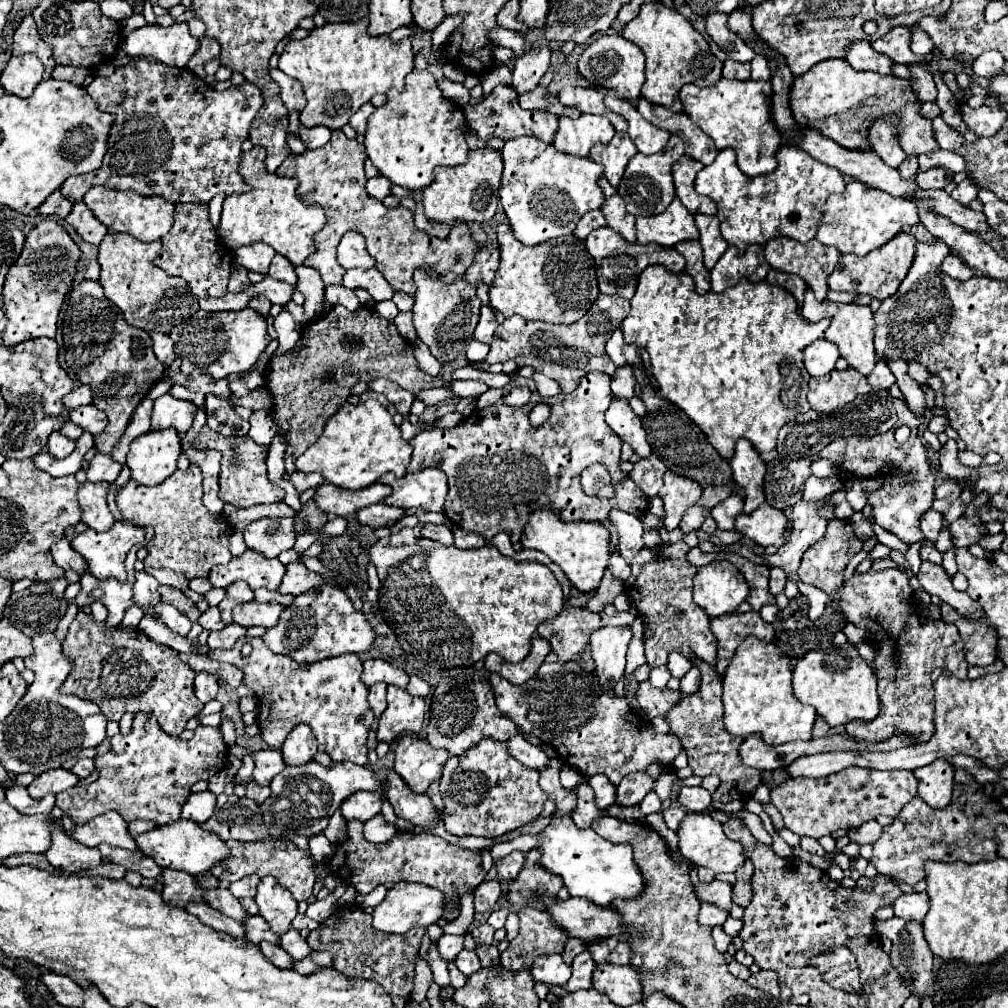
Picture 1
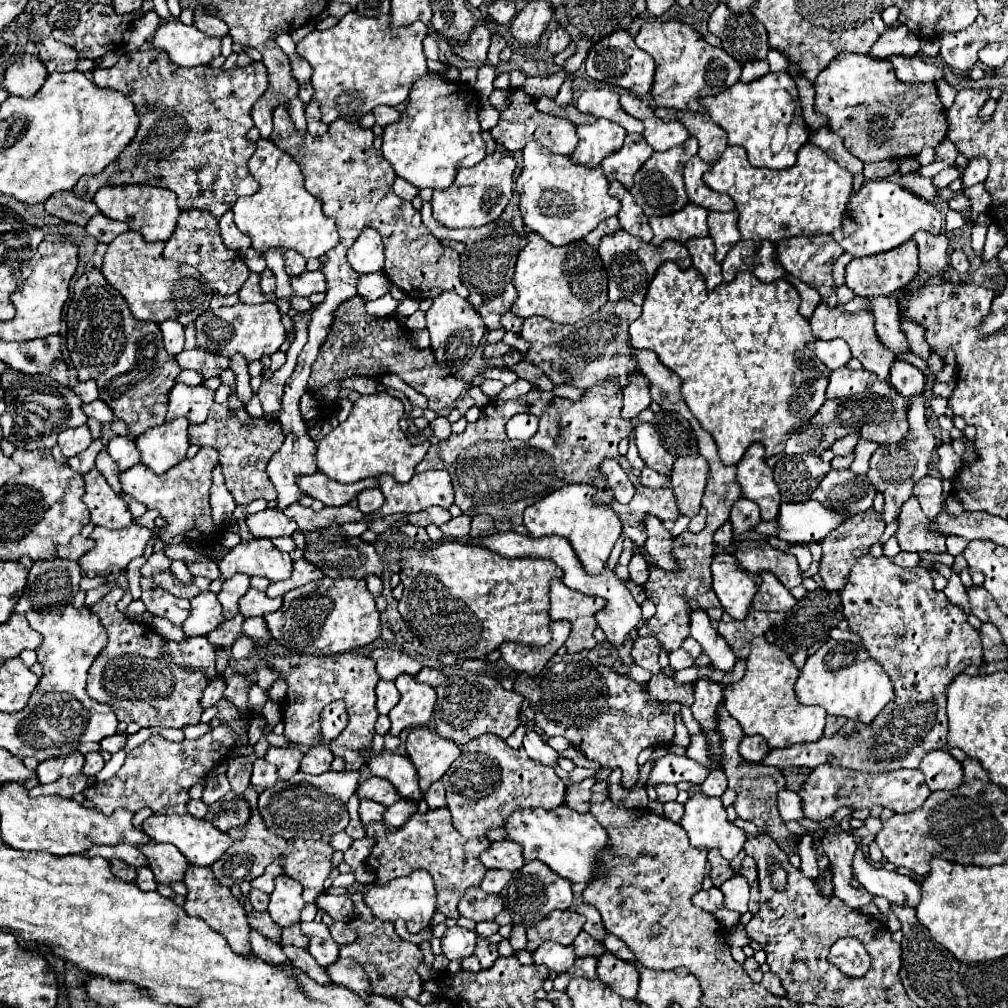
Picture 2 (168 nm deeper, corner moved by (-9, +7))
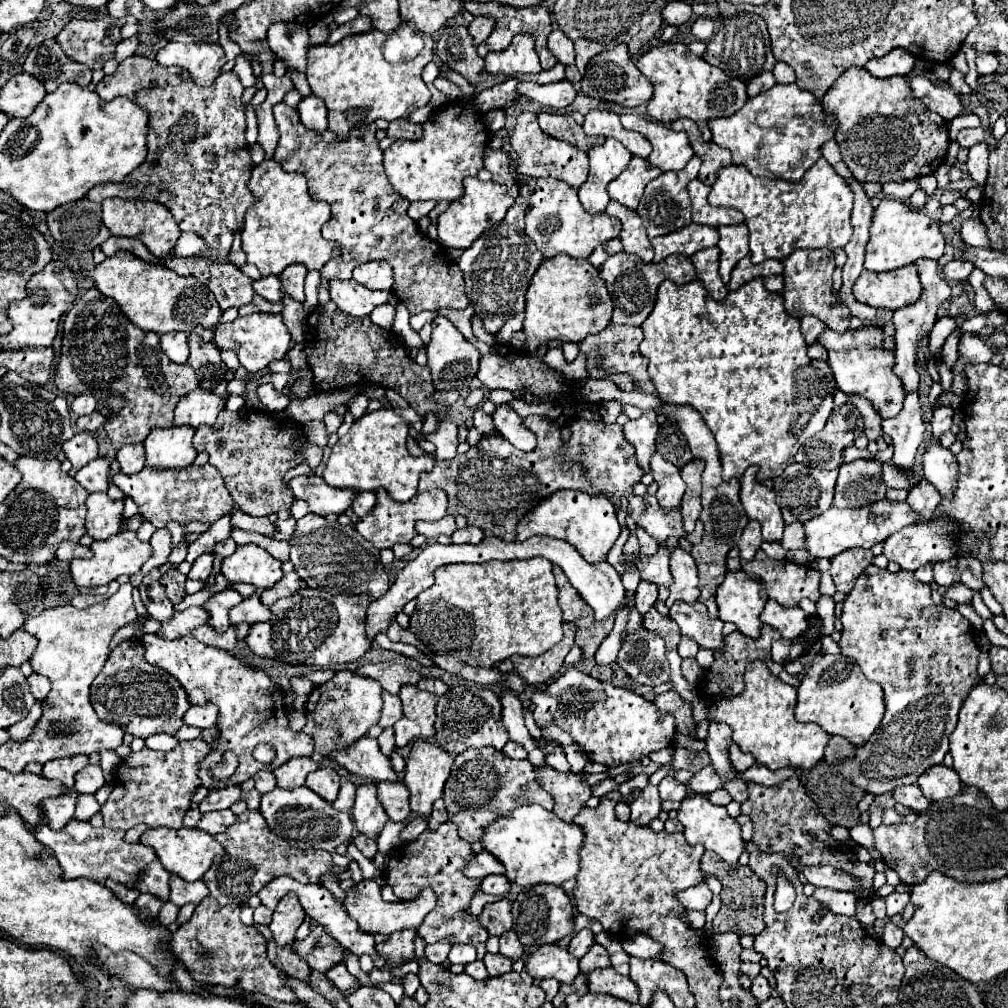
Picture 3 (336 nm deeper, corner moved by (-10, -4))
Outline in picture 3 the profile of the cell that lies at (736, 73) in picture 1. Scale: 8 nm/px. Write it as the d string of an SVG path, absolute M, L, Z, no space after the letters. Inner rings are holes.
M765 72L765 74L759 74L757 78L753 78L749 84L747 84L747 94L749 96L755 96L755 94L761 94L765 90L769 90L771 86L775 86L777 80L773 76L773 72Z

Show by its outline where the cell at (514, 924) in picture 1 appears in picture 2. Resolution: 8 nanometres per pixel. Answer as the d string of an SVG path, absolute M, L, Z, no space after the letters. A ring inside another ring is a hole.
M512 925L512 933L508 937L514 951L522 951L526 947L526 927L524 925Z

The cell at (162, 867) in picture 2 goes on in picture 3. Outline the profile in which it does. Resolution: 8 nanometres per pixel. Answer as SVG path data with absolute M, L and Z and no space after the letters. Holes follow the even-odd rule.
M175 874L171 876L171 896L169 900L177 906L185 906L185 904L199 904L203 902L203 898L209 894L207 886L203 880L197 880L197 882L185 882L181 878L177 878Z

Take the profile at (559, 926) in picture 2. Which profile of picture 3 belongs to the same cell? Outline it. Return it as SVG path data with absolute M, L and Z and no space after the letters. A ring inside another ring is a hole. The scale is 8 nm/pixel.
M581 930L569 944L569 952L575 956L575 958L583 958L587 954L587 950L591 948L593 944L593 932L591 930Z

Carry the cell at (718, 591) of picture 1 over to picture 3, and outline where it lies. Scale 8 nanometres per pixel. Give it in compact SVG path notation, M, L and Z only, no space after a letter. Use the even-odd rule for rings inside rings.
M727 572L723 584L717 588L719 618L723 622L733 622L737 630L753 640L761 634L761 610L765 608L769 596L761 580L741 572Z

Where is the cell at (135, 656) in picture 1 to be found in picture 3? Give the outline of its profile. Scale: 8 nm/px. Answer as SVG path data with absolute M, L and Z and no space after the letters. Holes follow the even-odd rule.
M139 640L121 642L91 684L91 704L101 720L117 724L137 738L145 740L159 732L173 736L183 726L183 714L191 704L181 684L167 672L147 664L143 652Z

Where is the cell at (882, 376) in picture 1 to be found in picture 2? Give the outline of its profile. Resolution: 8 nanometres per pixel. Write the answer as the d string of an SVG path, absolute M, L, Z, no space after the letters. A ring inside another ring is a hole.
M896 359L890 371L890 385L904 395L906 399L910 399L916 393L922 393L924 389L924 375L910 363Z

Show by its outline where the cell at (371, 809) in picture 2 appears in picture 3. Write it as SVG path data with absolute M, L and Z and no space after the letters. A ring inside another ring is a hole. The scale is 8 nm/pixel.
M365 782L357 786L357 798L351 812L351 818L361 834L375 840L383 828L383 824L389 820L379 798L377 798L377 784Z

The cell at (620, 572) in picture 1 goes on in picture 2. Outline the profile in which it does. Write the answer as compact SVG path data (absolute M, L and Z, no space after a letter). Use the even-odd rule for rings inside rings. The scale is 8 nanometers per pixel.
M636 553L628 565L630 569L630 579L636 583L636 585L644 585L646 579L648 579L648 563L646 563L646 557L642 553Z

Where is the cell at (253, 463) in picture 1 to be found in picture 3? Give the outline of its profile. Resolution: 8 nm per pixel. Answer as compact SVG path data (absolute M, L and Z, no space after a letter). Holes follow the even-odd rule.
M249 408L237 412L223 410L213 426L199 426L193 436L195 450L207 452L211 466L223 474L225 486L235 500L235 508L251 516L269 516L289 510L295 496L283 484L285 474L303 462L314 471L323 458L323 448L311 446L299 422L275 420L269 416L271 414Z

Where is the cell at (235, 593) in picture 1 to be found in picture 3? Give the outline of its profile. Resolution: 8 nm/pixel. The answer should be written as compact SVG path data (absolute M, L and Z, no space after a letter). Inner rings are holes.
M227 588L227 590L219 592L219 594L213 594L203 604L203 608L209 612L209 626L213 626L219 632L225 632L231 626L229 610L233 606L237 606L241 600L243 600L241 594L237 590L233 590L233 588Z

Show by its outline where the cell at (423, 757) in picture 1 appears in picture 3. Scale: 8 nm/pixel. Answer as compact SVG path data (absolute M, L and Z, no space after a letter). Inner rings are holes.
M415 740L405 764L403 782L411 790L411 810L429 816L431 806L443 796L445 780L449 778L453 756L427 740Z

